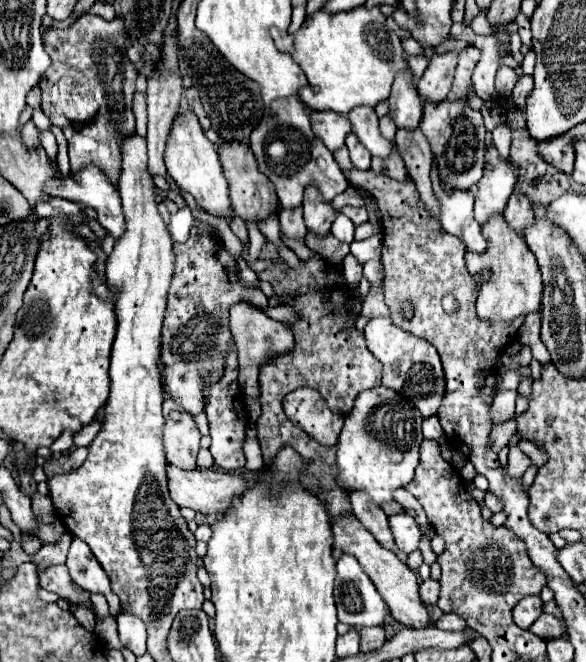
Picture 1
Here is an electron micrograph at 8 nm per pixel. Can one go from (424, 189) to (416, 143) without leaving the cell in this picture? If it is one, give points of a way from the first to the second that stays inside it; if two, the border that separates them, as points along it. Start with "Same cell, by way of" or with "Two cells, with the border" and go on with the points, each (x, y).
Same cell, by way of (423, 170)

